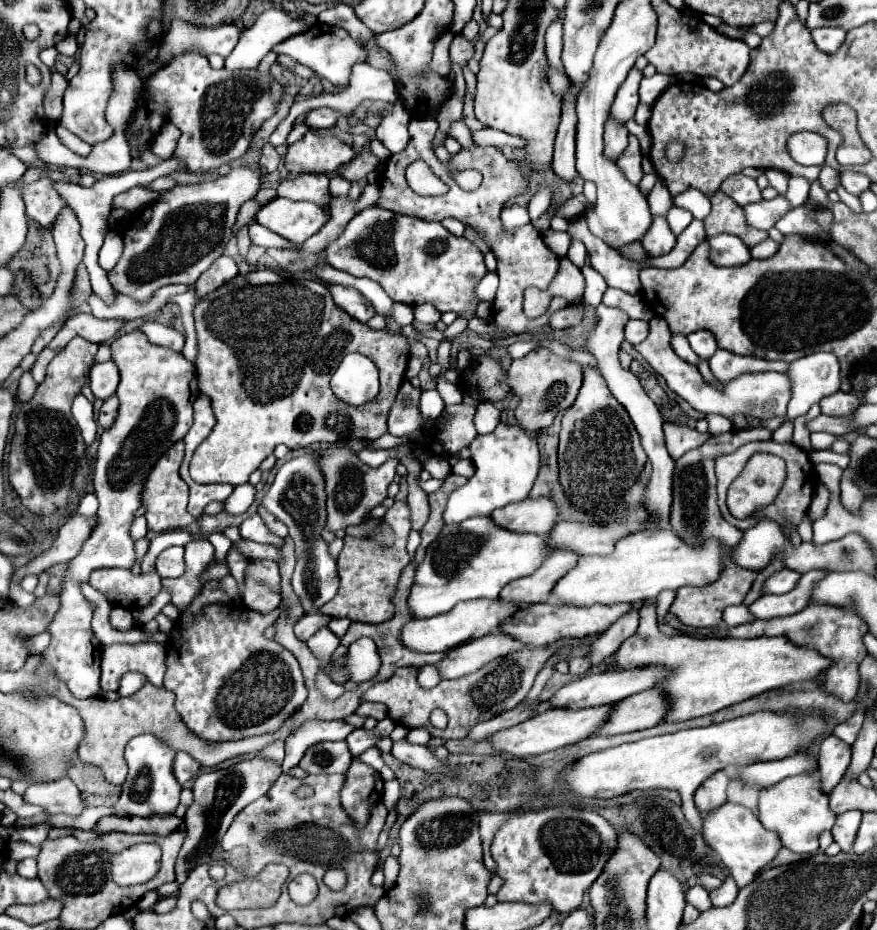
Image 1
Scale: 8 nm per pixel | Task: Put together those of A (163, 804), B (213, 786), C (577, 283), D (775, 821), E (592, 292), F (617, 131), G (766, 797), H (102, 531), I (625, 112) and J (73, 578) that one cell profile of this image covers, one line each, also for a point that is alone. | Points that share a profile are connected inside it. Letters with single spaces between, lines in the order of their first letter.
A
B
C
D G
E
F
H J
I

